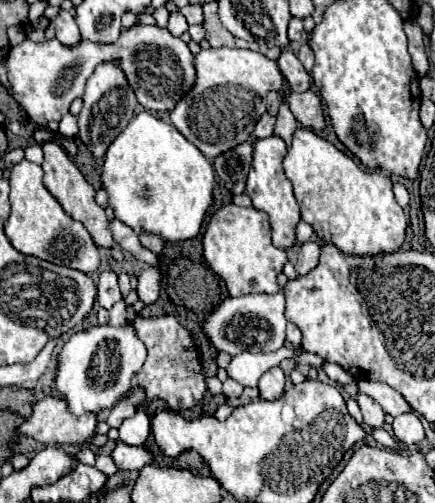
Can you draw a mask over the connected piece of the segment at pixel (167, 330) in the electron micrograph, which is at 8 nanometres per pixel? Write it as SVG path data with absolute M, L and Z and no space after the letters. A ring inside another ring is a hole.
M136 315L132 325L136 331L136 337L146 345L148 357L144 367L132 377L132 387L122 395L122 399L126 399L132 391L142 389L144 401L140 403L140 409L144 411L148 411L148 405L154 399L164 401L172 411L184 411L198 405L208 389L206 389L204 371L200 365L198 343L192 337L192 333L174 315L148 317L148 319Z

